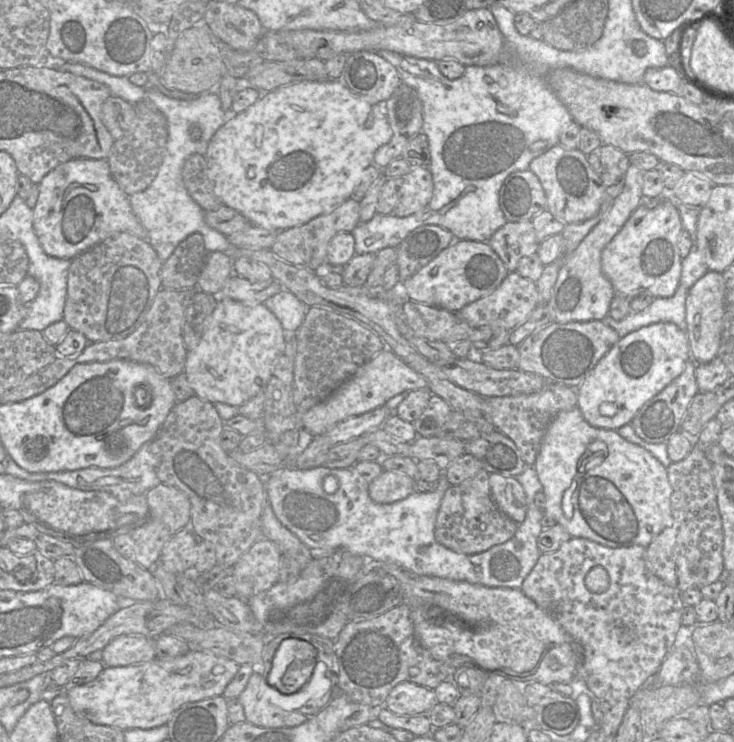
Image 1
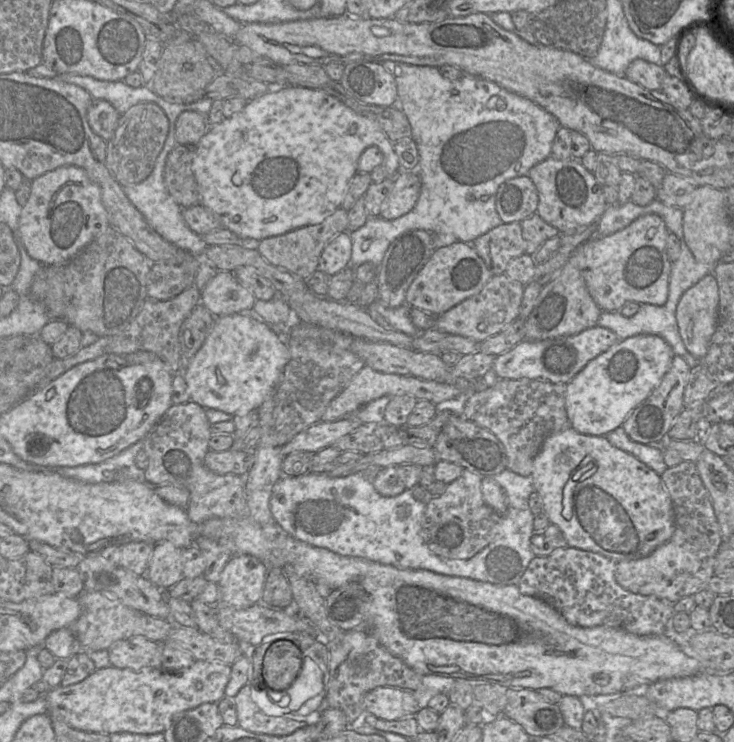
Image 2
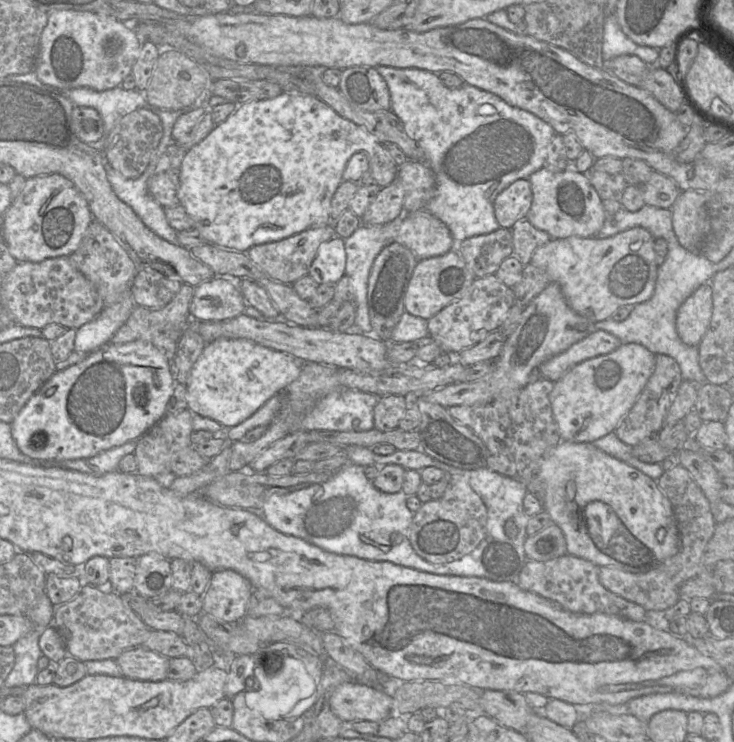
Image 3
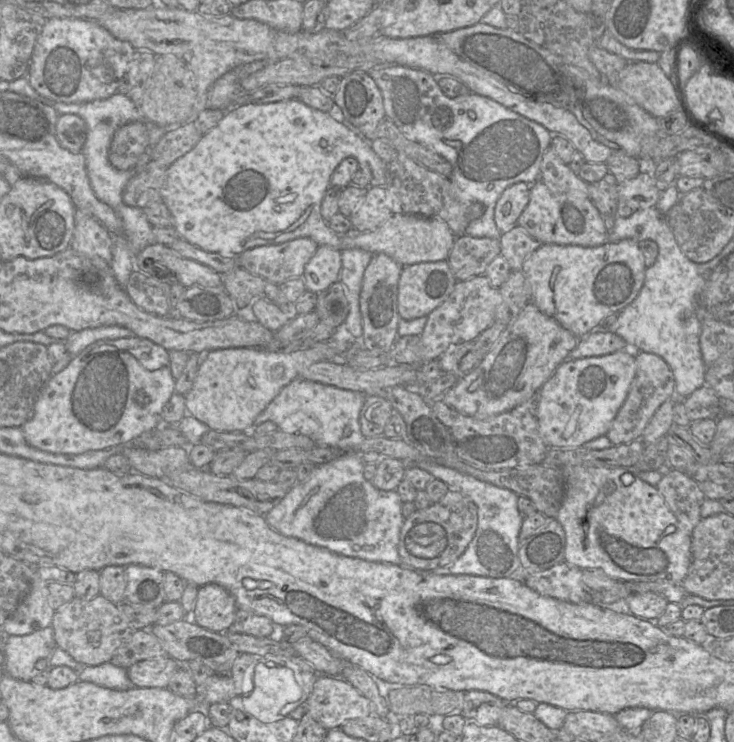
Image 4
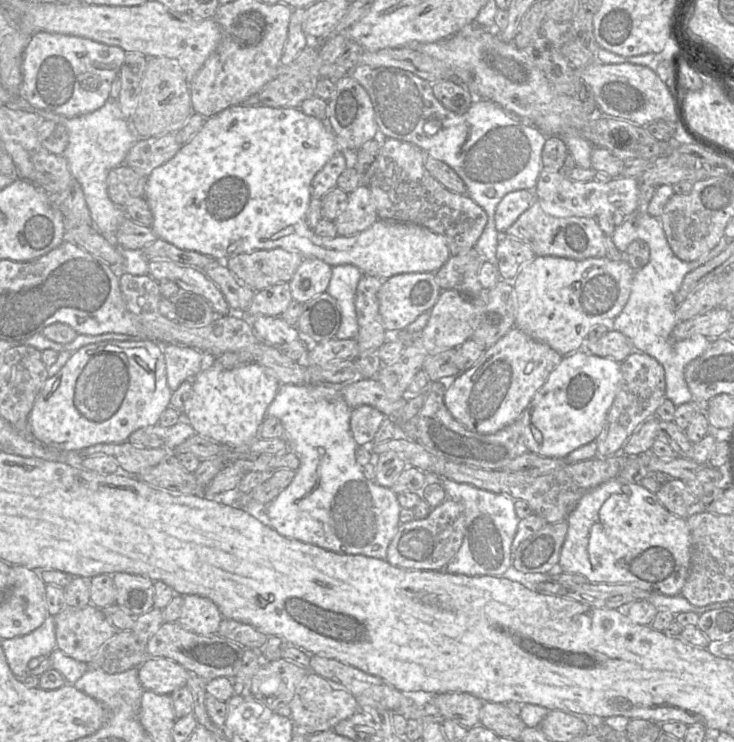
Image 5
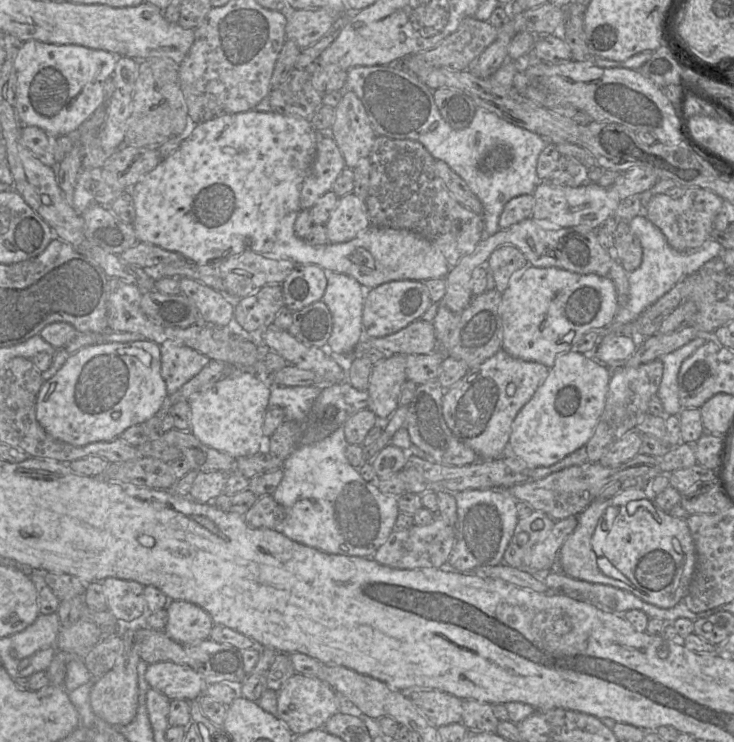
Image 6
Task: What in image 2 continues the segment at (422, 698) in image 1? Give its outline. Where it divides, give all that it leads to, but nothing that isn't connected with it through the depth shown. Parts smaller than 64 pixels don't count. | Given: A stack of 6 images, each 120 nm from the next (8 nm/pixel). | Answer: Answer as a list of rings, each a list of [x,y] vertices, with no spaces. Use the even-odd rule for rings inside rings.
[[[377,687],[363,699],[363,710],[385,720],[415,716],[420,710],[414,691],[395,687]]]

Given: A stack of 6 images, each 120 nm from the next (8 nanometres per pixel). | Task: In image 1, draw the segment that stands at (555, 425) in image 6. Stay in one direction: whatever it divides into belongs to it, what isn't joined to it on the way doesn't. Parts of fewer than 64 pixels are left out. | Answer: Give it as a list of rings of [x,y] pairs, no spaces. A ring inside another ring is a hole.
[[[660,322],[644,326],[634,332],[629,333],[628,335],[619,339],[619,341],[612,347],[612,349],[596,364],[596,366],[590,371],[587,377],[583,382],[576,388],[577,393],[577,407],[579,408],[583,418],[591,426],[596,428],[617,430],[623,425],[629,424],[638,410],[651,398],[657,395],[662,391],[667,385],[669,385],[674,379],[676,379],[685,369],[686,362],[691,358],[690,347],[687,337],[687,331],[681,330],[678,326],[673,323]],[[605,402],[611,402],[616,404],[617,412],[613,416],[603,416],[600,413],[600,405]]]

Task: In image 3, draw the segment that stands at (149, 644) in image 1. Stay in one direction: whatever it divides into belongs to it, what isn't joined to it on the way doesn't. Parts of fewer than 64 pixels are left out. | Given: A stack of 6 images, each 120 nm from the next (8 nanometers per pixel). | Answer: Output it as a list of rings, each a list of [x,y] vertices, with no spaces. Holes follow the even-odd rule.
[[[142,646],[125,650],[116,662],[124,677],[158,682],[167,679],[169,659]]]

